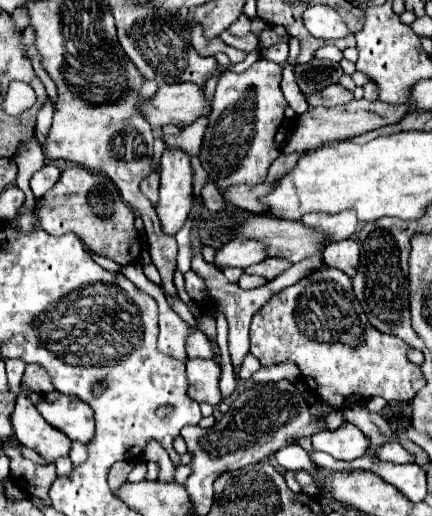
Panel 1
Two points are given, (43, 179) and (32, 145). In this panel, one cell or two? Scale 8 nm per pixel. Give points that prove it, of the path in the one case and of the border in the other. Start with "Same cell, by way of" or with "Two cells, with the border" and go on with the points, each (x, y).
Two cells, with the border (38, 200), (30, 188), (30, 180), (38, 170), (45, 166), (47, 161)

